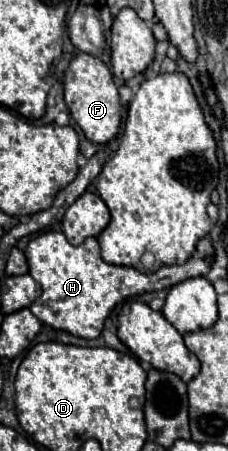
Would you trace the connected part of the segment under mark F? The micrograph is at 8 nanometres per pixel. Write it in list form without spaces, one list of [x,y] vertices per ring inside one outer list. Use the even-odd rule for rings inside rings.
[[[80,53],[72,59],[64,77],[64,99],[70,109],[70,115],[74,117],[78,127],[84,131],[88,141],[96,145],[106,145],[118,135],[122,125],[118,87],[112,79],[110,69],[98,57]]]

